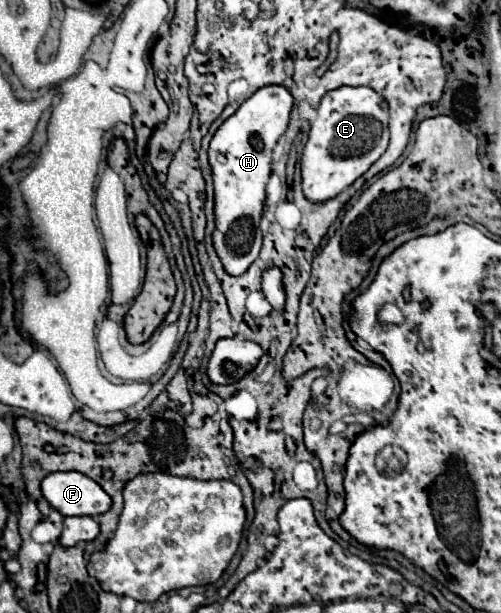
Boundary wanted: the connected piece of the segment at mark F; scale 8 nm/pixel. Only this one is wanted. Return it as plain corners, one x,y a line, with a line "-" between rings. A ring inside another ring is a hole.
52,472
42,480
42,494
62,516
98,516
112,504
110,496
80,472

